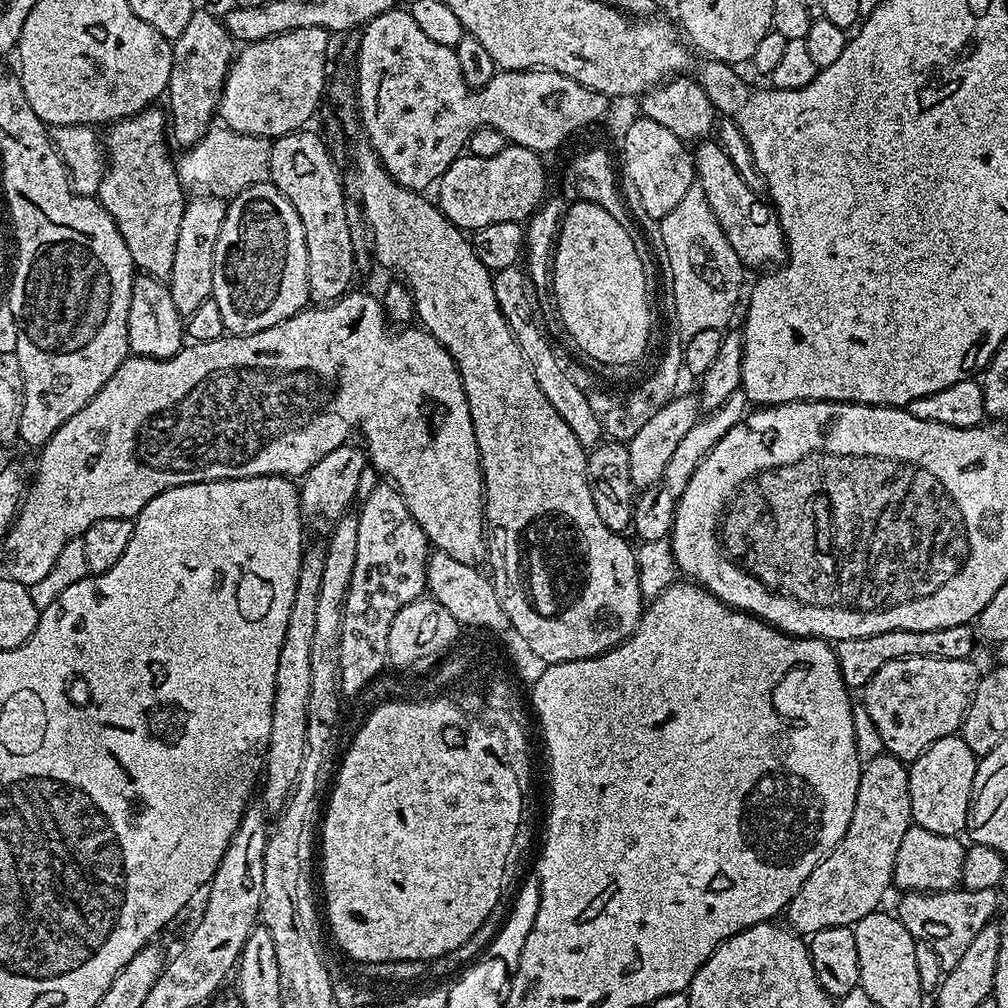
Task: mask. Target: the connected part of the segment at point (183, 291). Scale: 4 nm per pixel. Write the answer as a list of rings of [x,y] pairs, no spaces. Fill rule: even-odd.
[[[196,194],[184,205],[182,226],[178,226],[178,246],[174,249],[174,270],[168,275],[170,298],[181,316],[187,318],[212,295],[214,282],[214,246],[222,230],[226,204],[219,196]]]

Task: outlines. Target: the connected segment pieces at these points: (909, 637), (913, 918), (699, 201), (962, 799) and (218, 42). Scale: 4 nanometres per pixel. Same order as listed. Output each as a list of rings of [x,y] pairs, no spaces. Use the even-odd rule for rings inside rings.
[[[959,624],[958,626],[946,626],[942,630],[902,630],[901,628],[895,628],[889,632],[874,634],[866,638],[837,640],[834,647],[836,649],[838,670],[842,674],[845,686],[849,690],[862,690],[870,682],[870,678],[874,678],[874,674],[878,670],[882,670],[882,666],[886,666],[886,662],[894,662],[907,656],[925,656],[926,658],[942,658],[943,660],[966,660],[973,655],[971,652],[976,648],[976,640],[978,641],[977,633],[969,625]]]
[[[963,886],[941,892],[905,891],[900,896],[898,919],[917,942],[934,950],[941,967],[947,970],[958,966],[962,954],[966,954],[970,942],[974,942],[974,937],[982,931],[982,926],[993,923],[997,915],[996,896],[997,893],[990,889],[970,890]]]
[[[692,184],[682,202],[659,221],[658,228],[664,256],[672,271],[672,304],[676,307],[679,331],[691,338],[702,330],[727,329],[736,312],[736,303],[742,300],[740,287],[744,284],[746,269],[730,242],[726,242],[726,234],[722,234],[722,226],[718,226],[718,218],[714,218],[714,210],[710,210],[702,186]]]
[[[958,734],[938,738],[934,746],[926,749],[917,760],[911,761],[908,785],[913,821],[934,834],[959,837],[968,826],[977,763],[978,757]]]
[[[198,6],[181,30],[178,38],[172,43],[170,78],[168,79],[168,117],[170,136],[182,150],[192,148],[200,141],[209,129],[213,127],[220,105],[221,90],[224,88],[225,78],[228,76],[229,66],[235,59],[236,42],[224,26],[223,21],[212,13]]]

